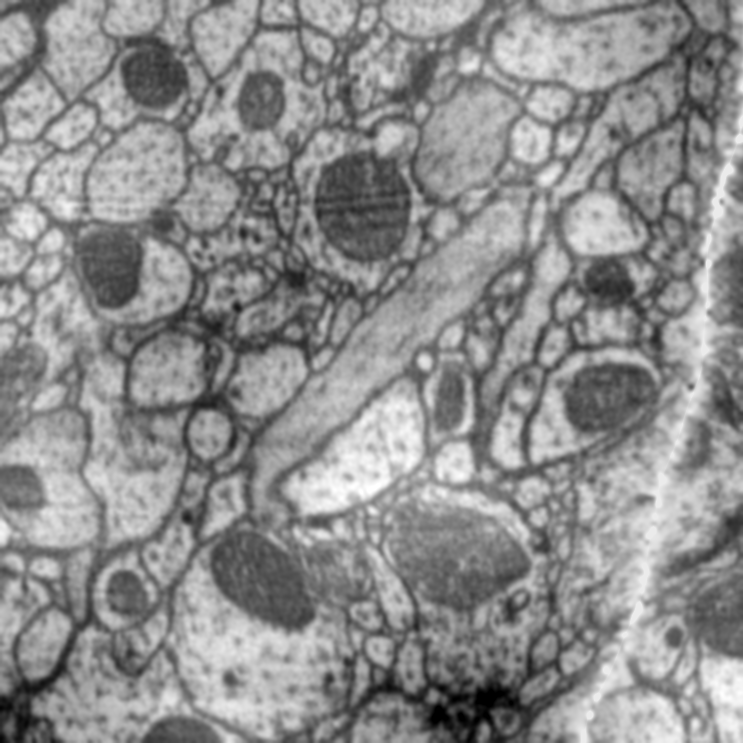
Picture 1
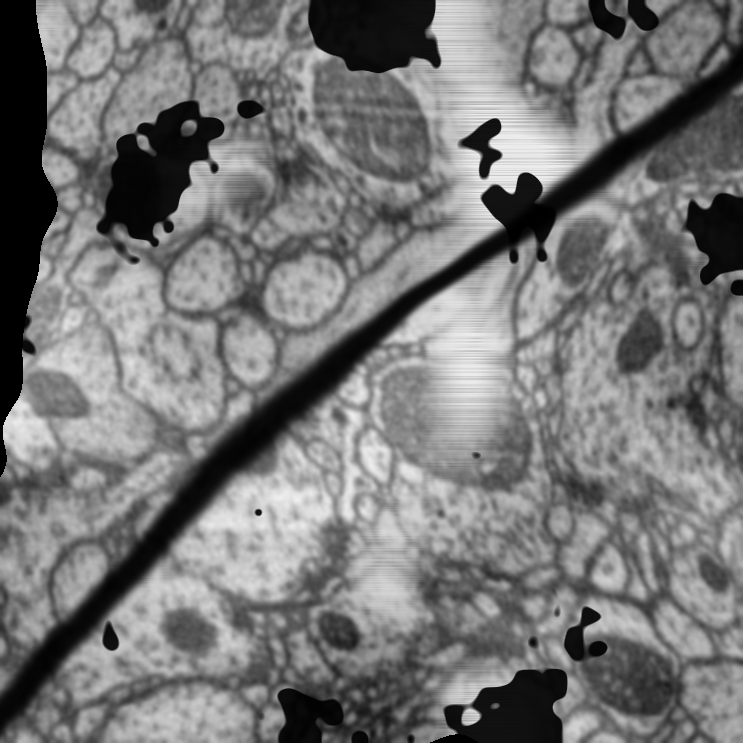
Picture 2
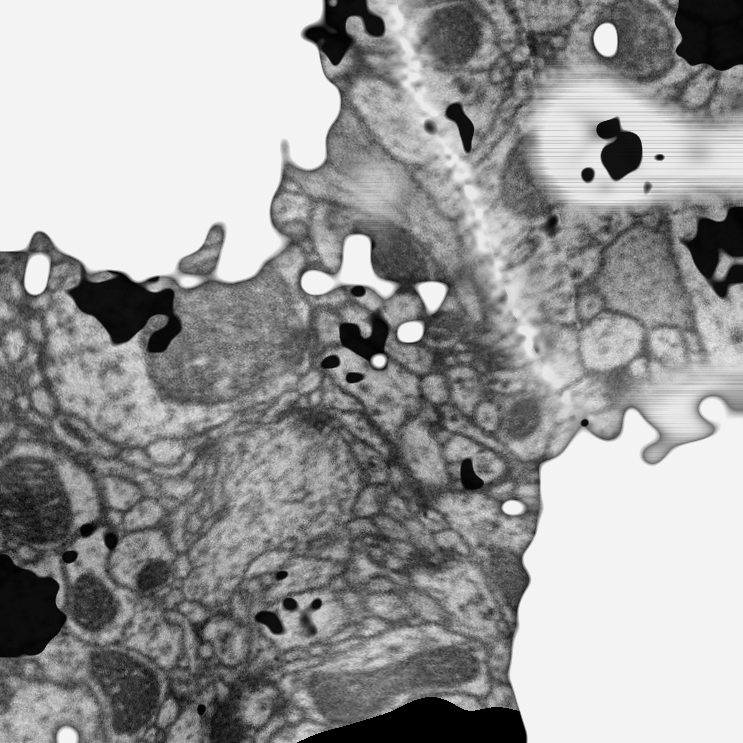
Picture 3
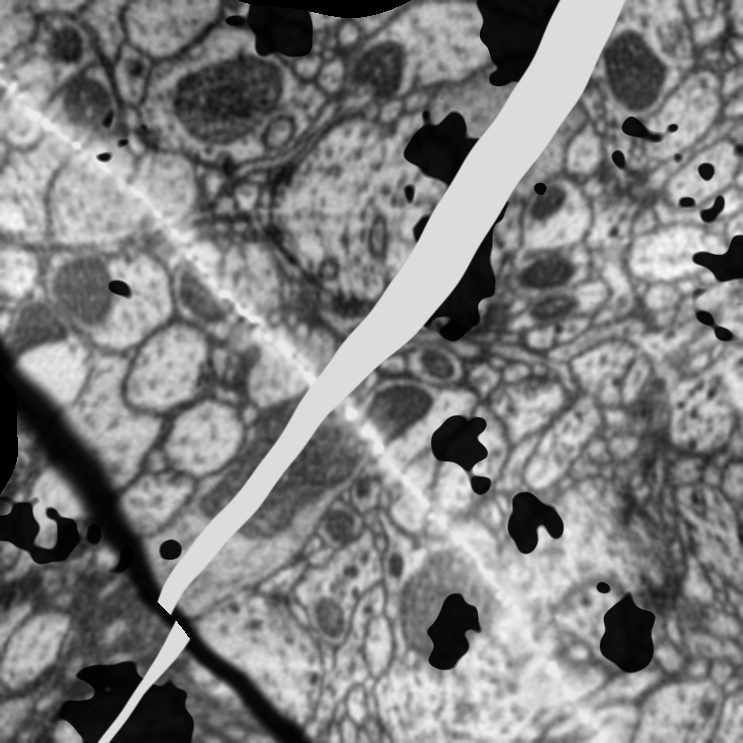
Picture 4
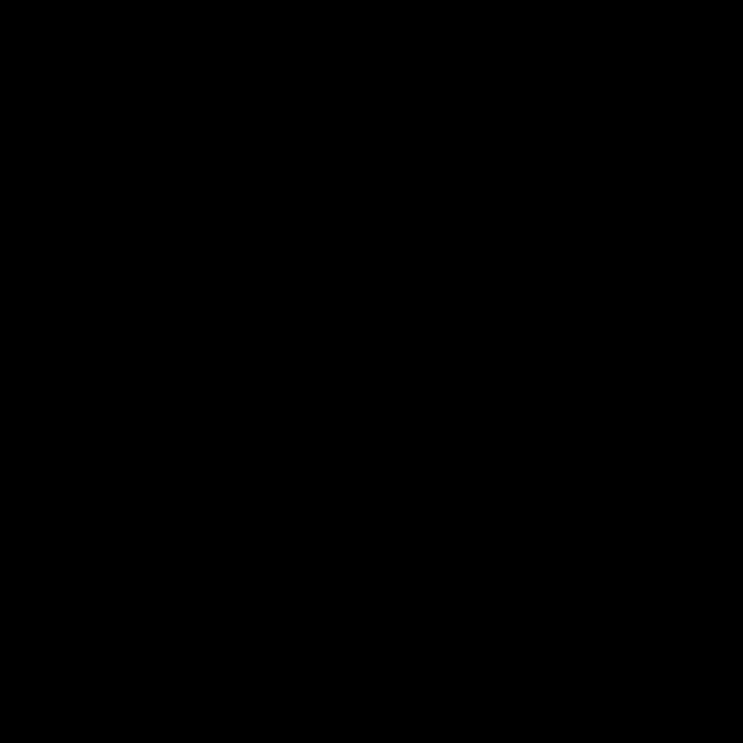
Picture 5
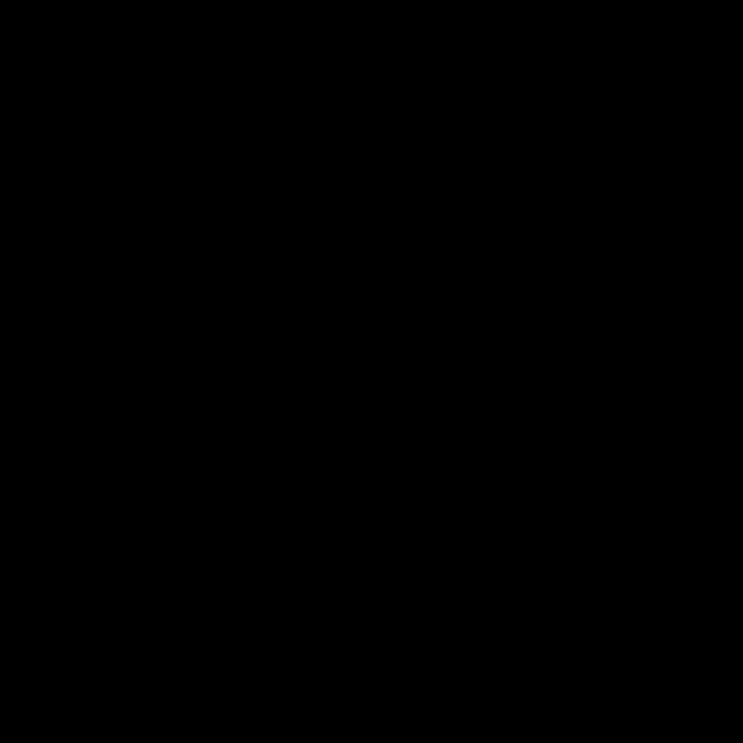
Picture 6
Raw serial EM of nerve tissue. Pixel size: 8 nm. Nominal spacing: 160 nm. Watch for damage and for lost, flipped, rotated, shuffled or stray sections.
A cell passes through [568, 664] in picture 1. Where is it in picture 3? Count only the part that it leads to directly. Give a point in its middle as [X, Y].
[122, 496]

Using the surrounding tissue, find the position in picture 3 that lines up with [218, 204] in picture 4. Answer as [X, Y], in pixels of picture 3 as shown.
[536, 54]

